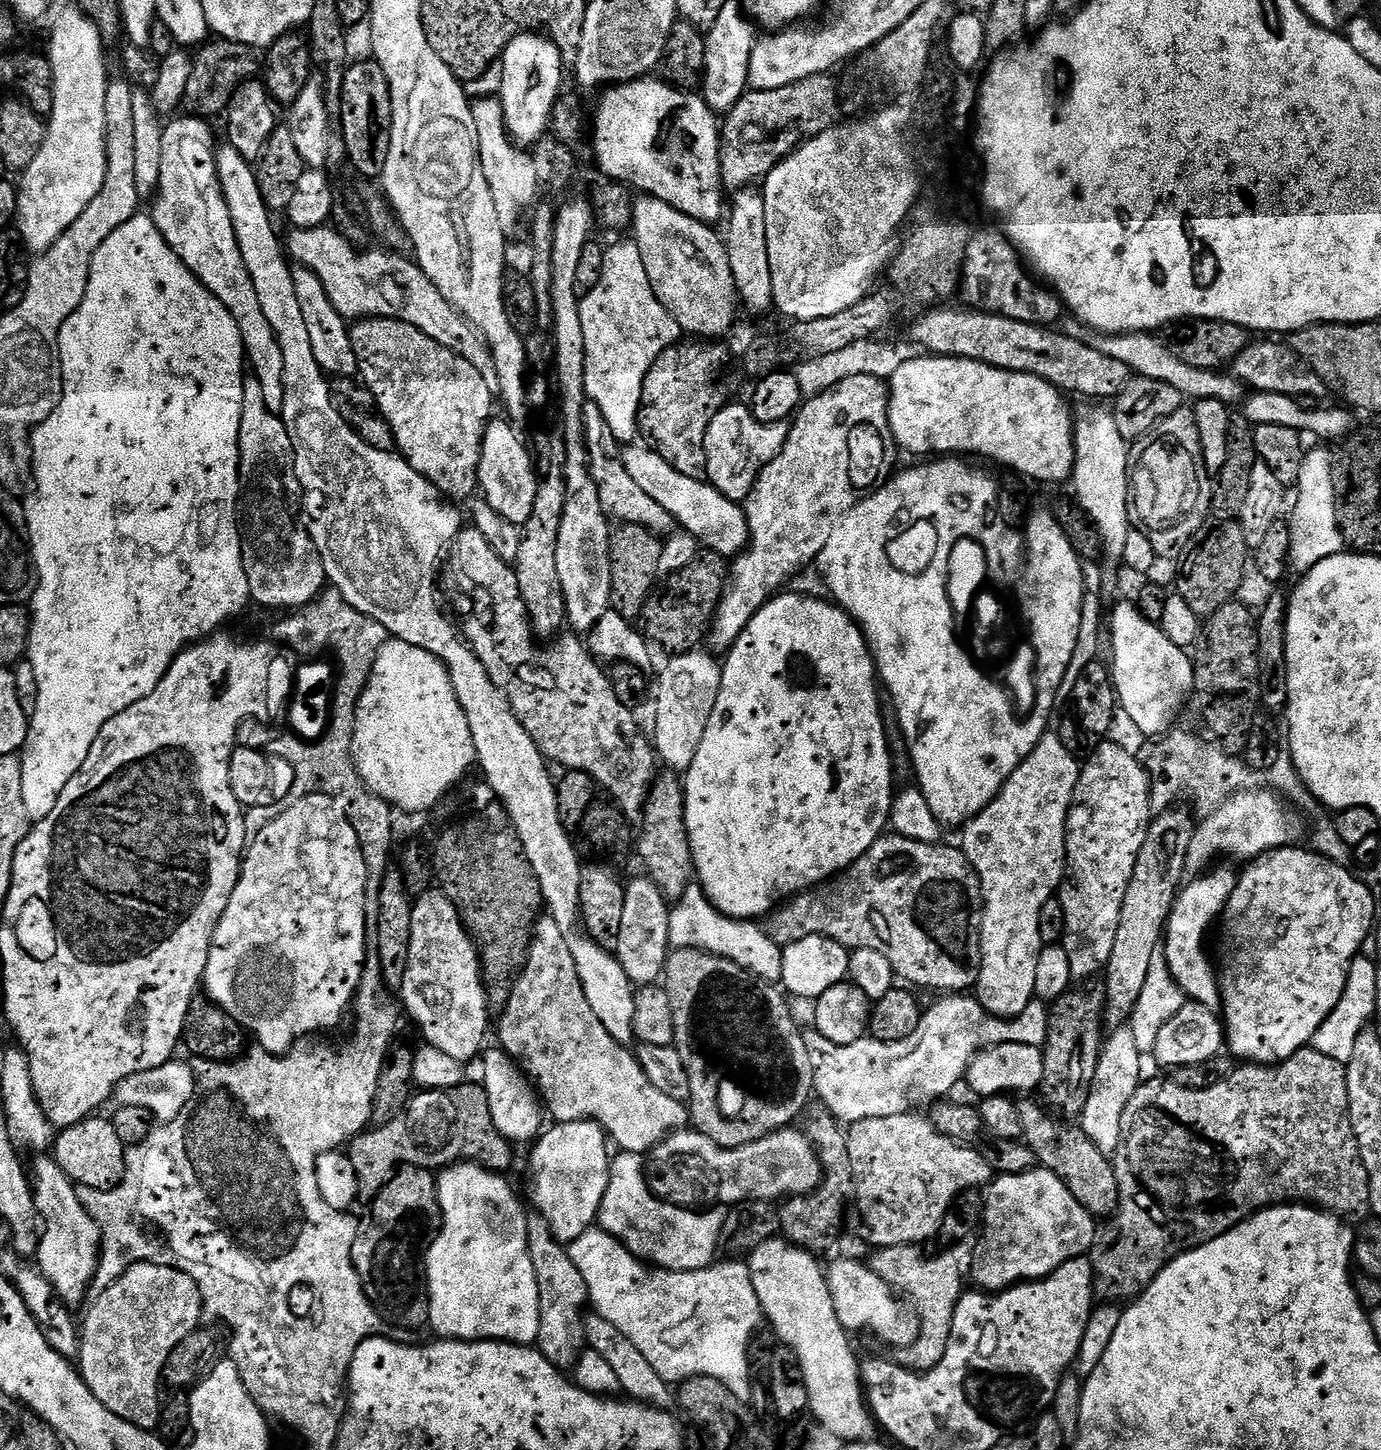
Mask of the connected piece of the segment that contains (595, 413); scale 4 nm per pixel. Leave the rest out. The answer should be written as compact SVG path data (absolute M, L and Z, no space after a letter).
M591 402L584 405L584 444L588 447L588 469L592 471L598 498L609 517L616 522L637 524L653 534L671 533L674 528L672 515L662 510L662 506L658 506L658 502L654 502L654 498L650 498L650 494L646 494L646 490L640 489L638 482L626 474L622 452L614 434L610 434L610 426L606 426L602 410L598 410L598 406Z

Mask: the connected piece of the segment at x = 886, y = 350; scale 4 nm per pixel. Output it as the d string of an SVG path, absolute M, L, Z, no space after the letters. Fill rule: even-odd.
M873 338L854 342L853 345L846 346L843 350L835 351L834 354L824 354L822 356L807 357L800 365L793 369L798 386L802 389L805 398L811 398L832 389L838 382L845 381L846 378L870 376L879 380L887 381L892 378L895 371L905 362L912 362L915 358L926 356L925 348L911 340L905 340L894 344L892 342L882 342L883 340Z

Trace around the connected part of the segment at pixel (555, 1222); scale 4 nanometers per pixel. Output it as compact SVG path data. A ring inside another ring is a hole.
M575 1120L569 1124L557 1123L552 1127L556 1128L549 1132L547 1129L534 1144L536 1149L532 1152L532 1204L550 1226L557 1242L567 1246L597 1223L600 1203L606 1194L612 1173L612 1156L608 1152L610 1140L595 1120Z

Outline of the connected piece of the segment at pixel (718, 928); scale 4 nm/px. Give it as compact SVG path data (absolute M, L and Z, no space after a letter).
M699 883L689 884L682 898L671 905L669 914L669 942L673 949L693 948L721 956L746 970L759 980L776 982L782 974L783 947L768 937L759 923L751 920L735 920L722 914L708 900Z

